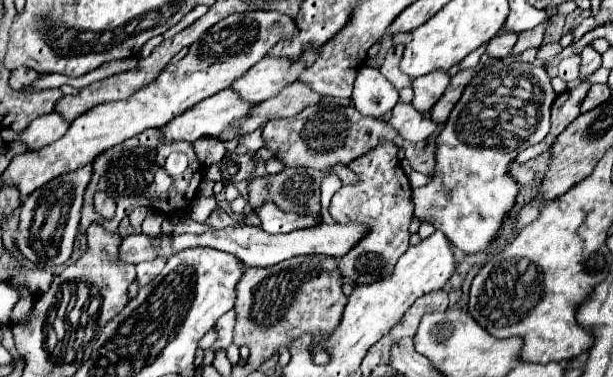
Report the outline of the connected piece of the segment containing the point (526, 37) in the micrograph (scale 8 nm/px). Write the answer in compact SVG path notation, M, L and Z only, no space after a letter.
M543 22L539 26L535 26L533 30L525 30L519 34L519 40L517 44L513 46L513 58L521 52L525 52L527 48L539 48L541 42L543 42L543 34L545 34L545 28L547 28L549 22Z

